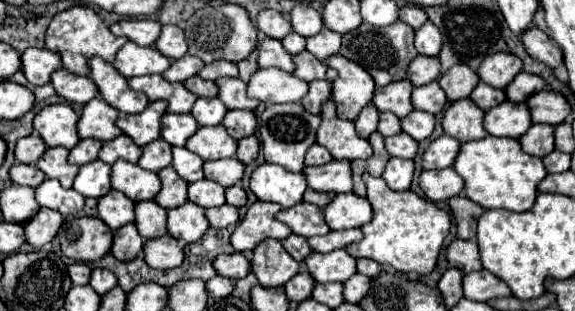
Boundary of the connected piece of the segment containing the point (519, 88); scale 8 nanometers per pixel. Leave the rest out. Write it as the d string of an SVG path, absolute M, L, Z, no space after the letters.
M519 72L519 76L515 76L515 80L505 88L505 94L507 94L507 100L511 102L525 102L531 94L537 94L545 86L547 84L541 76Z

